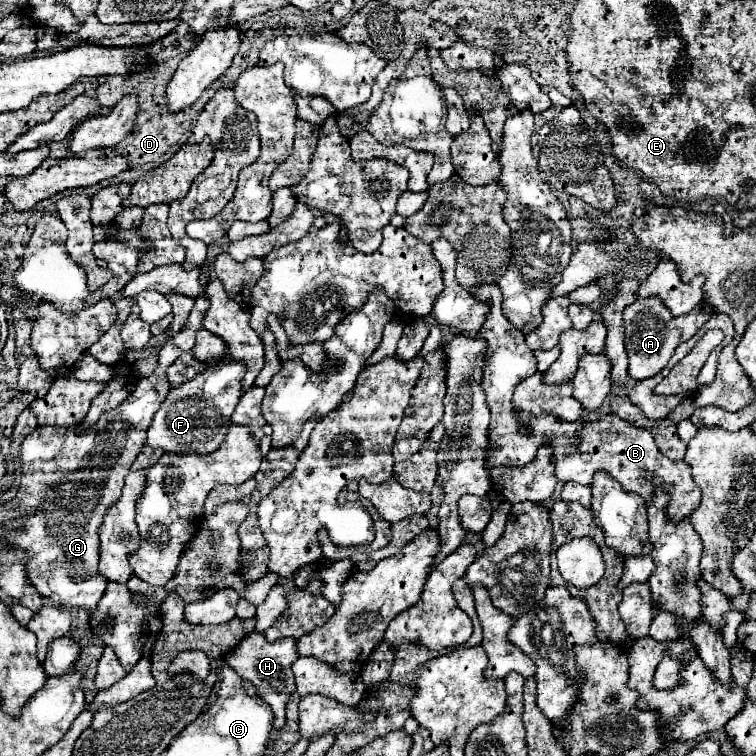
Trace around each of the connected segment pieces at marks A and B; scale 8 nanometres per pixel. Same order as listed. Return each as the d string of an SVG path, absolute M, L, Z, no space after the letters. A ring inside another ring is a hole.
M656 296L638 298L634 304L626 306L624 326L626 326L626 354L630 358L628 376L632 376L634 380L644 380L658 374L668 364L678 344L692 338L700 330L700 326L710 320L712 314L714 310L706 302L700 302L692 312L674 318Z
M484 284L484 286L476 286L474 288L474 296L476 298L480 298L480 300L490 300L492 302L492 308L490 308L490 312L488 312L488 316L486 316L486 322L484 322L484 326L480 328L480 332L478 332L478 336L480 338L486 338L488 340L488 352L486 352L486 362L484 362L484 374L482 374L482 388L484 388L484 392L486 392L486 404L488 404L488 408L490 408L490 416L492 416L492 422L490 422L490 428L488 428L488 446L484 448L484 454L486 454L486 468L488 470L494 470L494 468L524 468L532 458L534 458L534 454L536 454L536 450L540 448L540 446L548 446L550 450L552 450L552 464L556 466L556 478L558 480L562 480L562 482L568 482L568 480L574 480L574 482L578 482L578 484L590 484L592 482L592 476L594 476L594 472L596 470L608 470L622 486L624 486L624 490L628 490L628 492L636 492L636 494L640 494L646 502L652 502L654 500L654 484L648 480L648 474L652 474L652 476L658 476L660 480L662 480L662 484L664 484L664 488L666 488L666 494L670 496L670 502L668 502L668 506L666 506L666 516L668 516L668 520L670 522L680 522L680 520L686 520L686 518L690 518L690 514L700 506L700 488L696 486L696 482L692 480L692 476L690 476L690 466L688 466L688 462L684 462L684 460L670 460L670 458L666 458L660 450L658 450L658 446L656 446L656 442L654 442L654 438L652 438L652 434L650 434L650 430L644 430L644 428L636 428L636 426L632 426L632 424L628 424L628 422L624 422L624 420L620 420L620 418L616 418L614 414L606 414L606 416L602 416L600 420L596 420L596 422L582 422L582 420L578 420L578 422L562 422L562 420L558 420L556 416L532 416L530 420L528 420L528 424L524 426L522 422L520 422L520 418L518 418L518 412L514 410L514 406L512 406L512 394L514 394L514 388L516 388L516 384L519 384L524 378L528 378L528 376L532 376L534 372L537 372L537 360L536 356L532 354L532 350L526 346L526 342L524 342L524 334L518 330L518 328L514 328L512 324L510 324L510 320L504 316L504 312L502 312L502 308L500 308L500 302L502 302L502 292L500 292L500 288L498 286L494 286L494 284Z

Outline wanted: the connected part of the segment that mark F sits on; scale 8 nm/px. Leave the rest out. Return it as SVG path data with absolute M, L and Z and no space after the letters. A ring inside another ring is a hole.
M228 360L206 368L204 372L196 374L196 378L192 378L190 382L174 386L162 402L160 410L152 418L146 444L182 456L212 454L224 442L228 426L232 424L230 416L242 396L240 380L244 378L244 372L244 362Z

